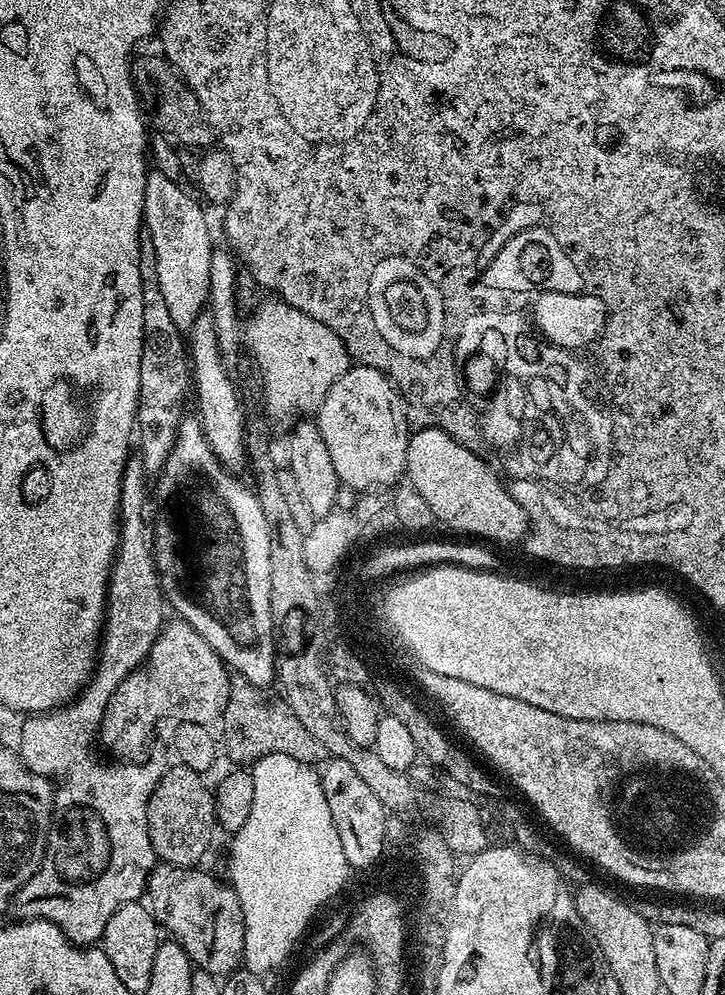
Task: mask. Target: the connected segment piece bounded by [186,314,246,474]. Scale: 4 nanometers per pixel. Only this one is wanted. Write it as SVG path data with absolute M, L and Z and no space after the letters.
M201 314L194 322L194 326L187 329L186 351L190 361L190 384L194 389L194 396L196 392L197 402L200 403L200 413L198 413L200 429L204 431L204 436L208 440L210 450L218 458L220 465L233 474L239 473L239 468L242 466L244 468L246 464L246 425L244 426L244 414L240 410L240 400L236 397L236 390L232 386L227 372L224 370L223 362L220 361L222 346L216 338L216 323L212 321L211 315Z

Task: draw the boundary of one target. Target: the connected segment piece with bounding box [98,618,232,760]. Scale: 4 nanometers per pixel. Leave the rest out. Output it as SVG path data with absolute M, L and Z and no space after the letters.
M179 618L173 619L174 622L169 621L163 631L160 632L158 638L154 642L154 646L151 647L151 654L148 655L145 664L140 665L140 667L136 668L130 675L126 677L118 686L118 689L115 690L114 694L111 695L110 702L107 704L107 708L103 714L103 722L100 724L98 729L98 740L100 740L103 746L112 754L116 755L116 757L120 760L130 760L135 756L134 754L138 753L147 742L154 726L158 722L162 722L164 720L172 720L174 724L200 724L204 727L213 725L217 723L227 706L227 702L229 700L229 696L232 693L232 685L230 686L230 678L232 679L230 670L224 660L220 655L214 650L212 646L196 630L189 626L184 620Z

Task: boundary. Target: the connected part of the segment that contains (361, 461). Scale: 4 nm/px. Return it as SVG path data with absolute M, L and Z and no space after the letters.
M349 366L346 374L330 386L314 422L343 487L360 494L383 490L405 475L410 432L404 429L406 420L401 409L396 409L396 400L398 404L395 384L373 368Z

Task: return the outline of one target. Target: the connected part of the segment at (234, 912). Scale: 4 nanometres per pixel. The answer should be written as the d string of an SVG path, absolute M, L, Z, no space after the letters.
M157 863L148 875L146 904L157 925L188 951L188 957L199 971L227 978L244 962L246 930L242 906L231 883L224 881L223 884L202 869Z

